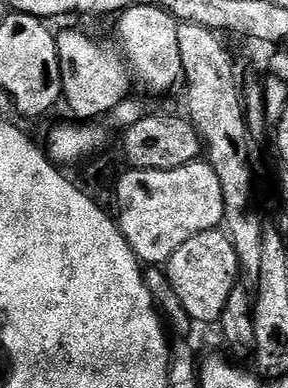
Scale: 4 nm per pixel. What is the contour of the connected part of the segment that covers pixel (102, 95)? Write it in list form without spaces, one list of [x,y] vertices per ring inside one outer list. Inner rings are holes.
[[[59,32],[59,61],[63,100],[71,107],[76,121],[95,122],[106,112],[111,112],[131,92],[131,80],[127,68],[115,52],[103,52],[103,48],[91,36],[83,32]]]

